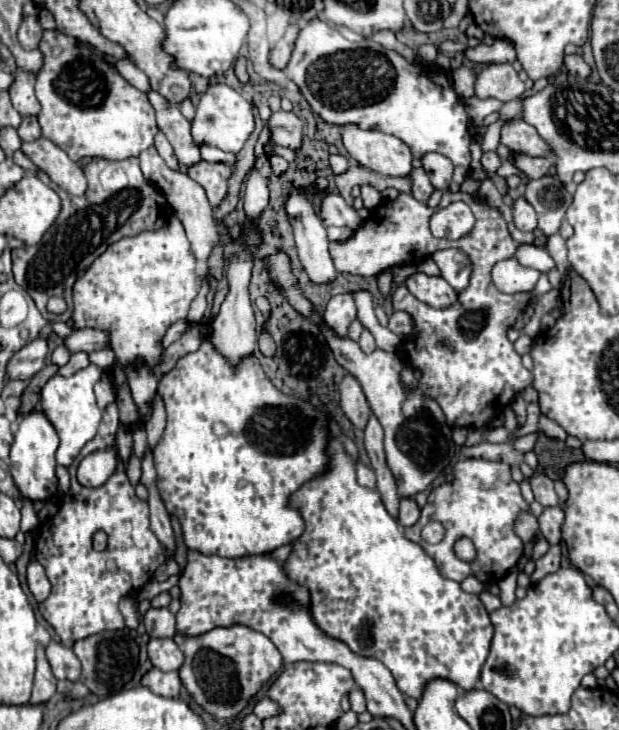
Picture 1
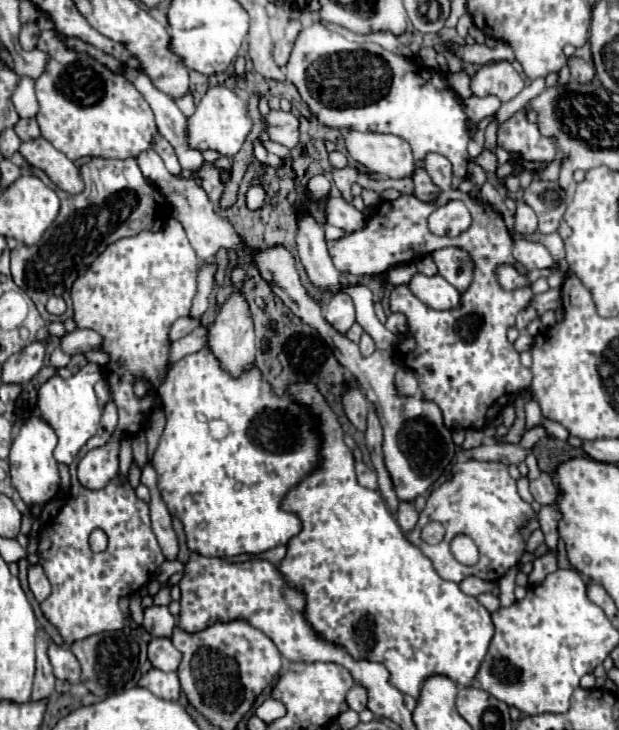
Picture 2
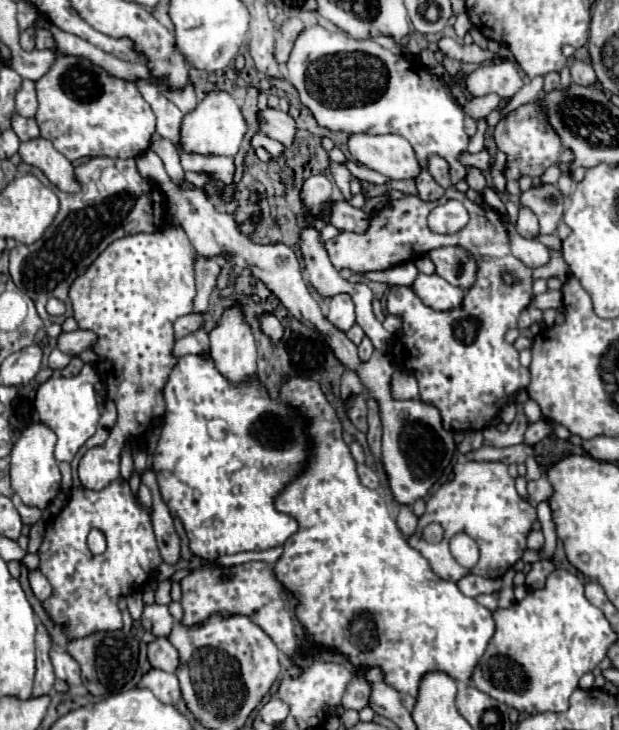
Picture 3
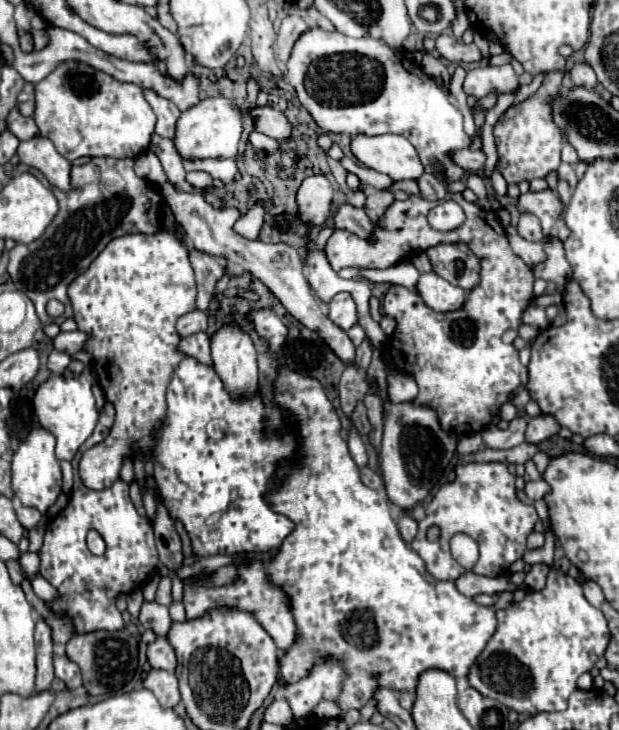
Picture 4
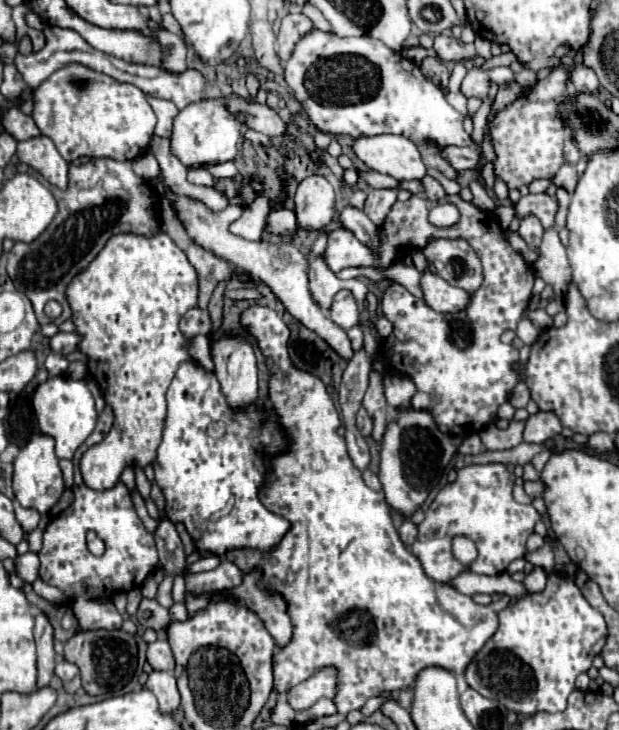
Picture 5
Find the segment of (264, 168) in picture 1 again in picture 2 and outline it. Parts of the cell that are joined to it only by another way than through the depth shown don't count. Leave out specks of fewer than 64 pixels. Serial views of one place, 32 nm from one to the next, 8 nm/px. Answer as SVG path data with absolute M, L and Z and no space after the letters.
M254 182L246 194L246 204L248 208L260 208L264 204L264 198L266 198L266 190L258 182Z

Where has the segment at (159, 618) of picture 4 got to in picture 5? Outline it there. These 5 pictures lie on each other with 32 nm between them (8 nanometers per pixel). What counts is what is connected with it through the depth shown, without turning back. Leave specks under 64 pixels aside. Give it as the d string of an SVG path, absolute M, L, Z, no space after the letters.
M142 598L140 608L136 612L136 618L144 628L154 628L156 632L164 632L170 624L168 610L150 598Z

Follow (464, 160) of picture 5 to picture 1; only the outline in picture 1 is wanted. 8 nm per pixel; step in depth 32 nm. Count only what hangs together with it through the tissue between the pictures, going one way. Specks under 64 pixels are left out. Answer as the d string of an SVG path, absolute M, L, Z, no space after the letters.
M484 152L482 158L480 158L480 164L482 164L482 168L488 172L488 176L494 176L494 172L498 170L498 166L500 166L502 162L500 162L500 158L498 158L496 152Z

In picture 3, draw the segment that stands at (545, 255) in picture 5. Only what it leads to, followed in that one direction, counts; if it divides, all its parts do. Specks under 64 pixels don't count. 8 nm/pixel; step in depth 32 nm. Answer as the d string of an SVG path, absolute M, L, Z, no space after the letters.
M550 250L550 262L540 266L540 268L534 268L534 280L536 278L558 278L560 282L564 282L570 274L570 268L562 256L562 250Z

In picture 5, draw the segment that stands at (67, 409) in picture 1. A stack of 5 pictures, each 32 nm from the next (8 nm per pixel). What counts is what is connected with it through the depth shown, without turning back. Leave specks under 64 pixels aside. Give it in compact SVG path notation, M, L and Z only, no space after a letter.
M56 376L42 382L32 396L32 406L38 428L44 434L52 436L56 442L56 456L68 460L74 456L76 448L92 434L98 418L94 408L94 398L86 386L86 380L72 380L68 376Z

